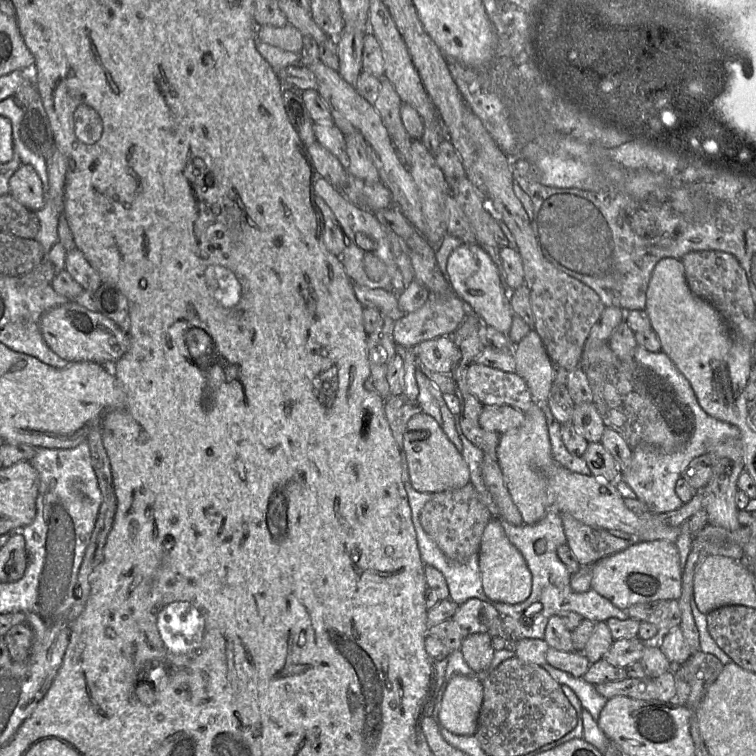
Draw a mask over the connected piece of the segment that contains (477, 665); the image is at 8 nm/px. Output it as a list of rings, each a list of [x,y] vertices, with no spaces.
[[[474,633],[464,637],[459,650],[466,664],[475,672],[486,670],[495,652],[488,633]]]

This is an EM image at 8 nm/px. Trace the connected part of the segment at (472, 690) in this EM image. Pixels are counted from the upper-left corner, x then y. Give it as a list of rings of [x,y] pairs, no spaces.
[[[463,675],[453,676],[443,693],[438,713],[440,725],[457,735],[474,735],[482,698],[481,681]]]

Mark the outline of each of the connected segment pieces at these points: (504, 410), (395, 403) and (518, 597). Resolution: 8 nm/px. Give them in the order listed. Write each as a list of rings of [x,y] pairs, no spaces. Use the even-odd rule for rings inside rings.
[[[508,405],[484,406],[478,418],[483,429],[499,434],[520,426],[523,420],[523,412]]]
[[[403,393],[385,398],[385,415],[392,435],[399,447],[403,449],[403,435],[408,421],[422,409],[416,400],[408,399]]]
[[[495,517],[486,526],[479,549],[479,570],[485,594],[493,601],[518,604],[531,594],[532,574],[521,552],[510,542],[502,520]]]

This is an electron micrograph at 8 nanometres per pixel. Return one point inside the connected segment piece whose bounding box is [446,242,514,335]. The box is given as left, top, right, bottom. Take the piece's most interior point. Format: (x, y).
(473, 276)

